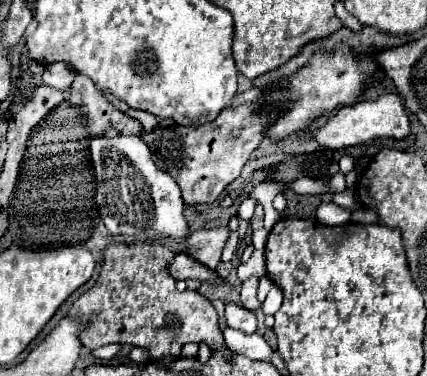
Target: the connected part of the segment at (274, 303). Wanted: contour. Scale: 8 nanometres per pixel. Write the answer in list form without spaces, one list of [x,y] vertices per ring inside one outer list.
[[[274,285],[270,289],[266,301],[262,303],[262,311],[264,311],[264,315],[274,315],[280,309],[280,305],[282,305],[282,291],[280,291],[280,287]]]

